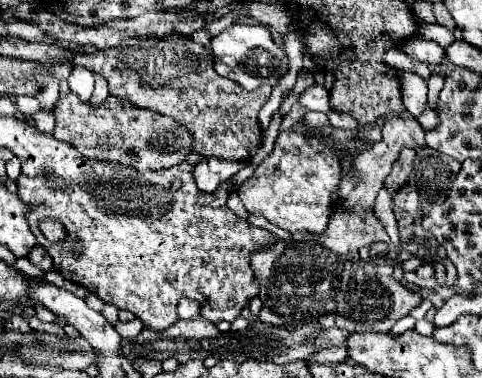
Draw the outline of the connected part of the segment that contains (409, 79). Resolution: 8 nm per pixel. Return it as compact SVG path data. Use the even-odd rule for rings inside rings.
M400 72L402 78L402 102L406 110L418 118L426 106L426 92L428 92L428 80L420 78L412 72Z

